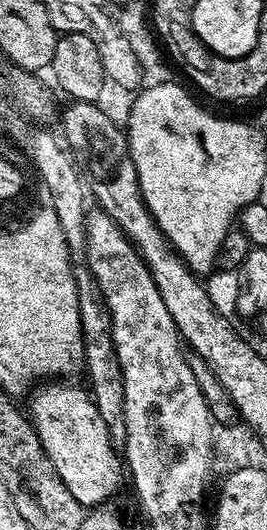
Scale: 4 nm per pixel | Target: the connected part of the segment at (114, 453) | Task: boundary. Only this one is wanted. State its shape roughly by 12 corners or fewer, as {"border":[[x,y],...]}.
{"border":[[63,379],[30,394],[29,418],[84,507],[125,481],[92,394]]}

